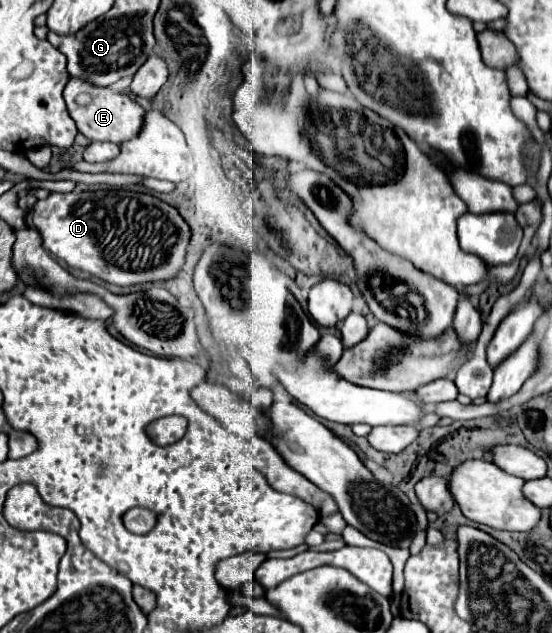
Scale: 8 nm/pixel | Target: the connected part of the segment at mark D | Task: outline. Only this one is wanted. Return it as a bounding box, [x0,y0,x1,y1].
[33,189,191,285]

